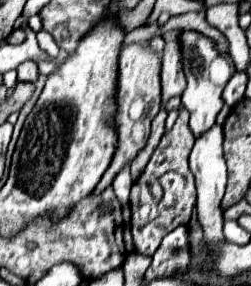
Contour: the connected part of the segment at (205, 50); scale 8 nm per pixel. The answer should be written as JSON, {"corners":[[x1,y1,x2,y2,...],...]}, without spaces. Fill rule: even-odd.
{"corners":[[182,31,182,53,184,53,184,73,186,73,186,81,188,87,182,93,182,107,190,111,190,131,194,133,194,137,206,133,206,129,210,129,210,125,214,125,216,115,220,113,224,101,222,101,222,89,224,87,216,87,210,81,210,63,218,57,216,45,212,39,194,33,194,31]]}

